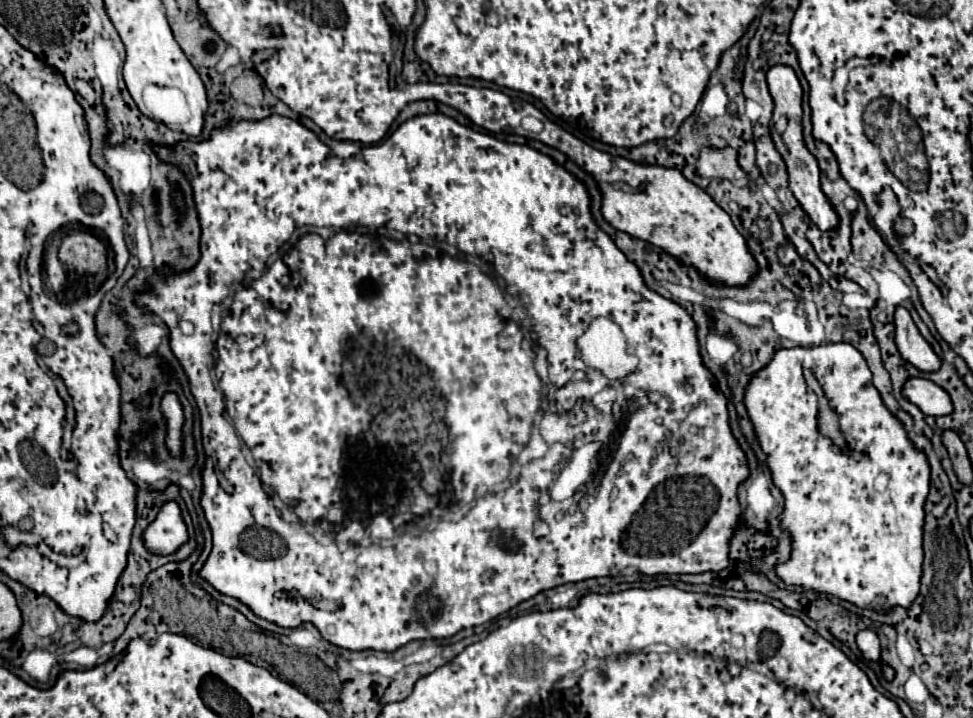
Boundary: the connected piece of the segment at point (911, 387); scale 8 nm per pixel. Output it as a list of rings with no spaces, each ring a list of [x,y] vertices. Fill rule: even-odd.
[[[922,377],[906,379],[902,385],[902,397],[906,397],[926,415],[946,415],[952,409],[946,391]]]

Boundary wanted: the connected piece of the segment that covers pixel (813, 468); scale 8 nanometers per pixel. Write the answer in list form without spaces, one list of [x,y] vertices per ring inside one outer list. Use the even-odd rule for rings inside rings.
[[[826,343],[826,345],[820,345],[820,347],[794,347],[794,349],[780,349],[774,359],[770,361],[768,367],[764,367],[760,373],[754,375],[748,391],[746,391],[746,397],[744,397],[744,403],[746,403],[746,411],[748,411],[748,417],[756,429],[756,437],[758,437],[758,443],[762,445],[764,453],[768,455],[768,465],[772,469],[772,479],[774,479],[774,485],[782,491],[784,495],[784,513],[782,513],[782,527],[790,533],[792,537],[792,555],[790,559],[780,565],[776,569],[776,573],[786,581],[786,583],[792,583],[792,585],[802,585],[810,591],[820,591],[820,593],[830,593],[834,597],[840,597],[840,599],[846,599],[858,607],[870,607],[870,609],[876,609],[876,611],[890,611],[894,605],[902,605],[902,607],[910,607],[910,603],[914,601],[914,597],[918,595],[918,581],[920,581],[920,575],[922,575],[922,539],[920,539],[920,531],[922,531],[922,525],[924,525],[924,501],[926,501],[926,495],[928,495],[928,489],[930,489],[930,465],[926,461],[926,457],[914,449],[914,445],[910,443],[910,439],[906,437],[906,431],[902,427],[902,423],[892,417],[892,413],[884,407],[884,403],[880,401],[880,393],[876,391],[876,387],[872,385],[872,373],[868,369],[868,363],[866,359],[862,357],[862,353],[850,345],[850,343]],[[808,367],[814,371],[814,377],[818,379],[826,399],[830,401],[830,405],[834,407],[834,411],[838,413],[840,417],[840,431],[846,439],[846,445],[858,453],[864,453],[868,459],[852,459],[850,455],[842,453],[842,449],[838,447],[832,447],[832,443],[822,437],[818,431],[816,431],[816,399],[814,399],[814,393],[812,389],[808,389],[806,381],[804,381],[804,375],[802,375],[802,369]],[[878,475],[886,475],[888,477],[888,485],[884,491],[876,491],[874,483],[876,483],[876,477]]]

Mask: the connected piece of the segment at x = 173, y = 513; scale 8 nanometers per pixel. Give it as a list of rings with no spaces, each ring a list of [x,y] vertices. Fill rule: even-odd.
[[[166,503],[156,521],[144,531],[144,543],[150,551],[168,555],[176,551],[186,541],[186,525],[180,517],[180,507],[176,503]]]

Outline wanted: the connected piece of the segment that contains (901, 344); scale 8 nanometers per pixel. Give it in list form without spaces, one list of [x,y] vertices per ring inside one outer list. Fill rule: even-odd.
[[[896,307],[894,311],[894,325],[896,325],[896,345],[900,355],[912,363],[914,367],[922,371],[934,371],[940,365],[940,359],[932,351],[932,347],[926,343],[926,339],[918,333],[918,327],[914,325],[910,313],[904,307]]]

